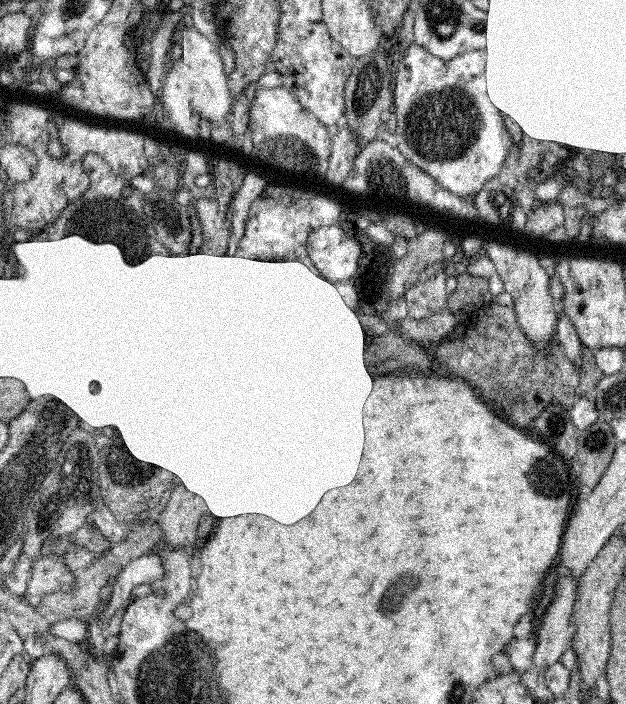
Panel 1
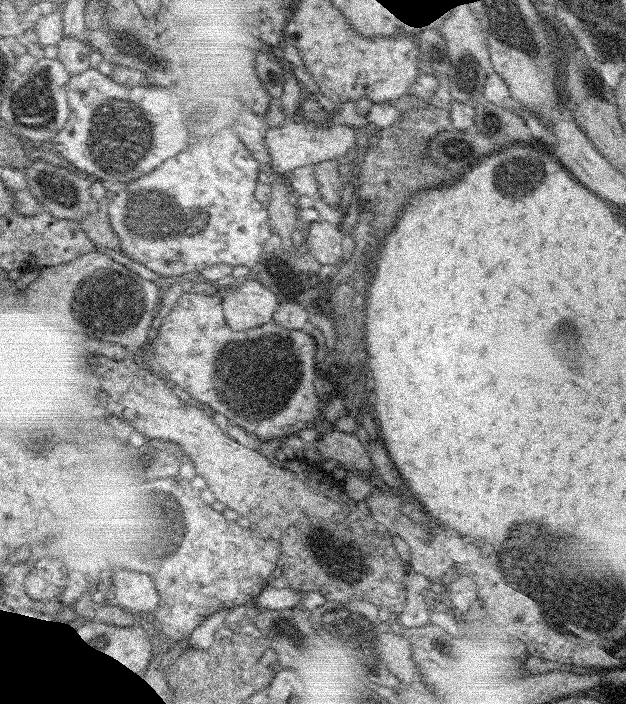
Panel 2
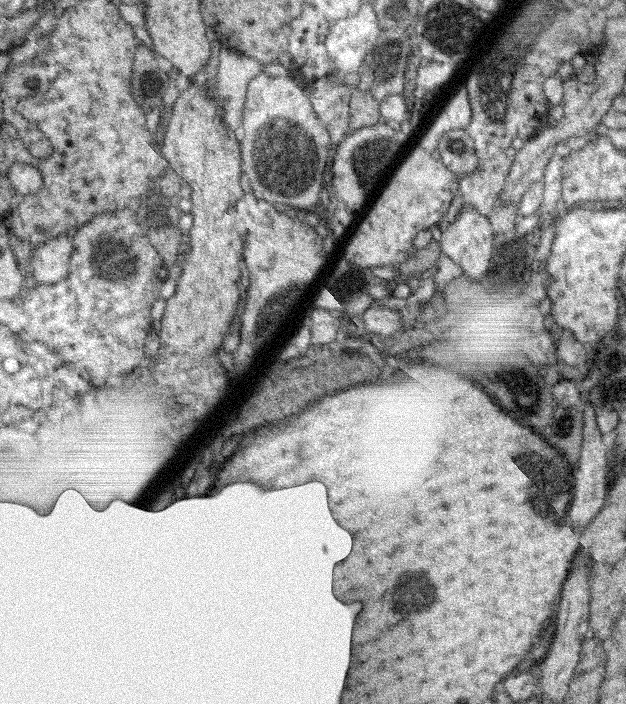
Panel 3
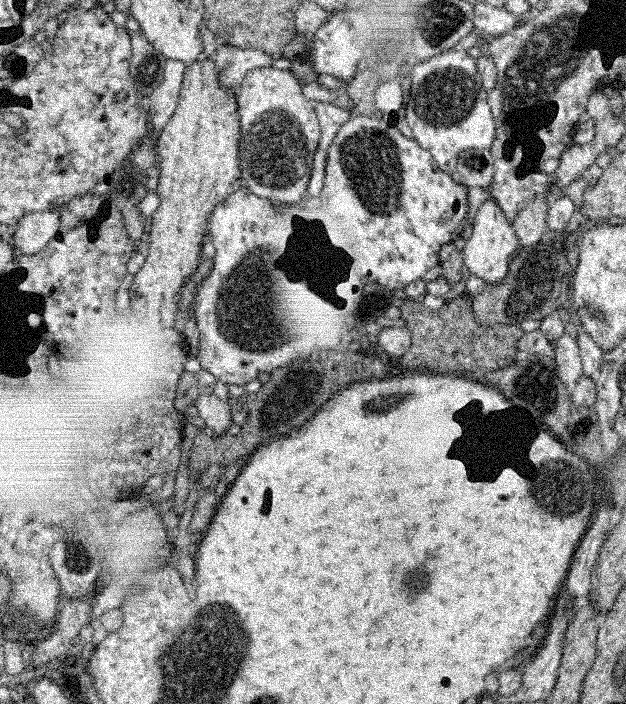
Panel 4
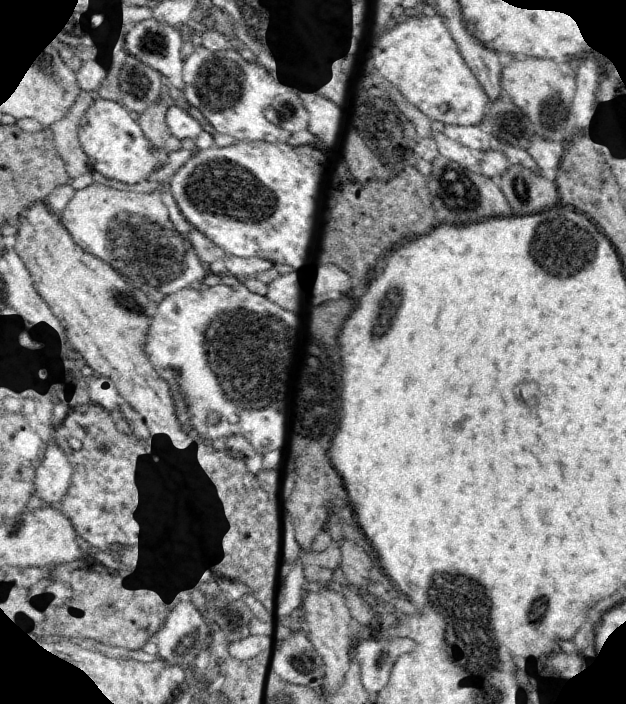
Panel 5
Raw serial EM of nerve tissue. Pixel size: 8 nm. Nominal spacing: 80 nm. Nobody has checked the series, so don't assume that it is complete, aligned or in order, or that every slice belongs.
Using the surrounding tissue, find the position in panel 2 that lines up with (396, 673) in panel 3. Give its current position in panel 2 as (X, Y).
(623, 379)

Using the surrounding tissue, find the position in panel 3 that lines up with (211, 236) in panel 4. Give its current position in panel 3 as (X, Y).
(236, 258)

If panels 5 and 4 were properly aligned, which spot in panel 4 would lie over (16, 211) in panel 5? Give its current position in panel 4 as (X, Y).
(220, 30)

